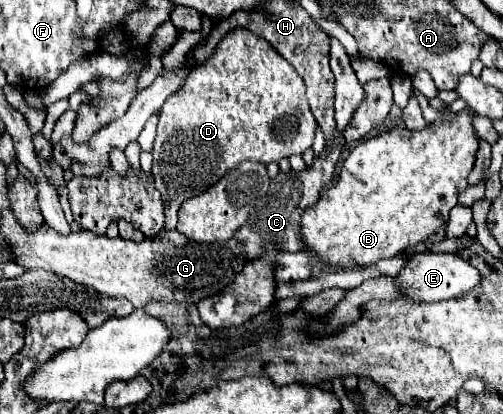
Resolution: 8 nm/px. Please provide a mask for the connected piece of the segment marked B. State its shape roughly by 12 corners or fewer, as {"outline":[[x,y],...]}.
{"outline":[[473,115],[353,147],[303,251],[367,267],[439,233]]}

